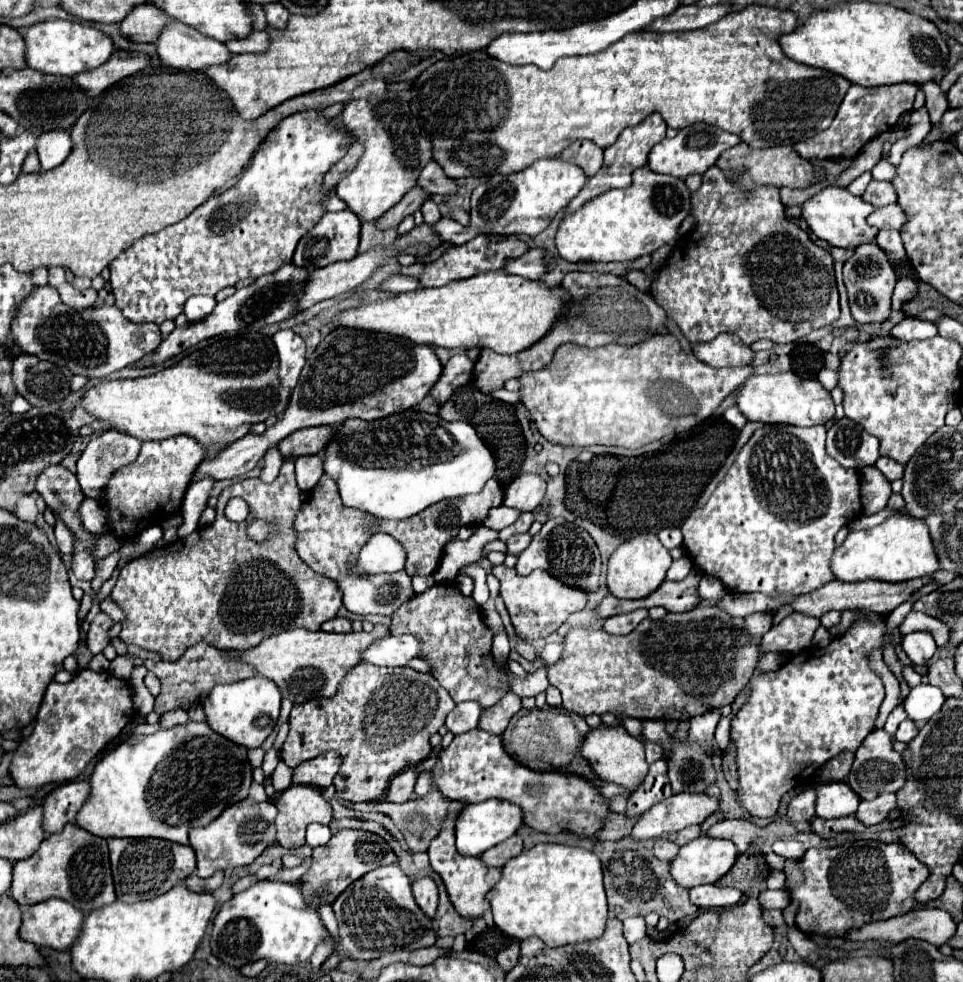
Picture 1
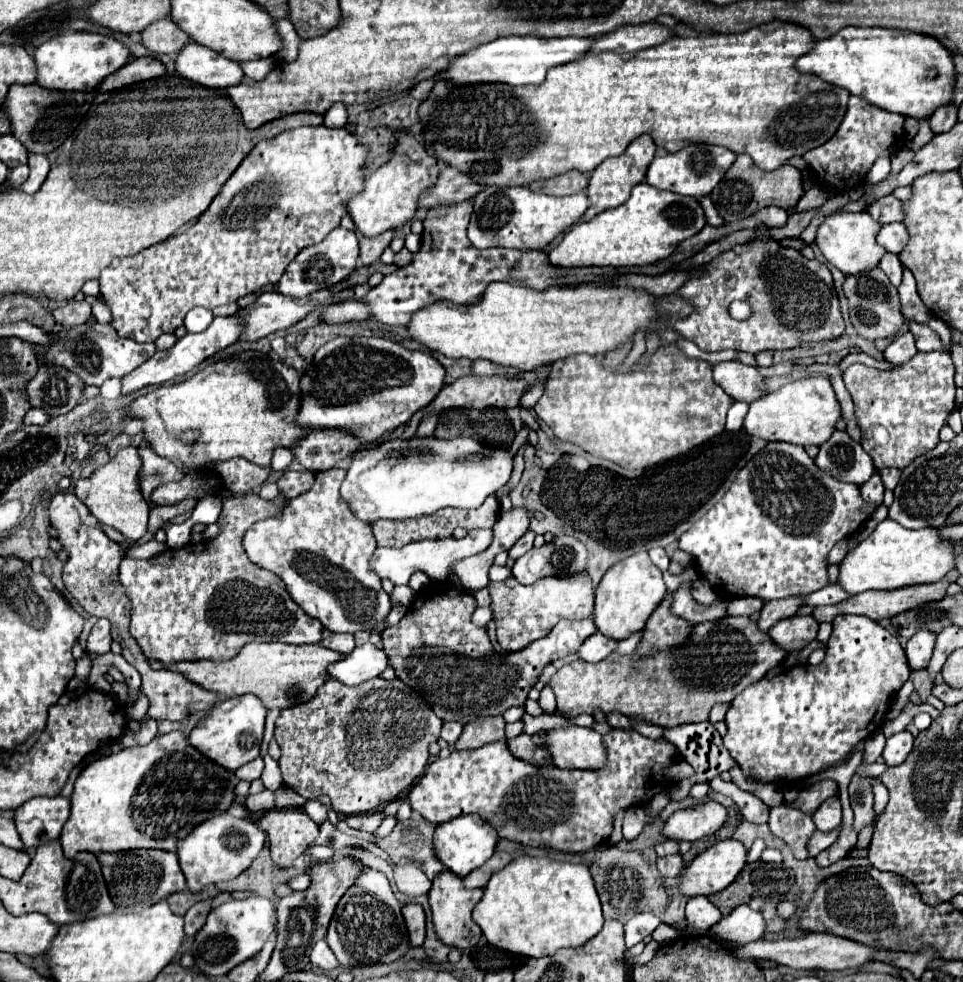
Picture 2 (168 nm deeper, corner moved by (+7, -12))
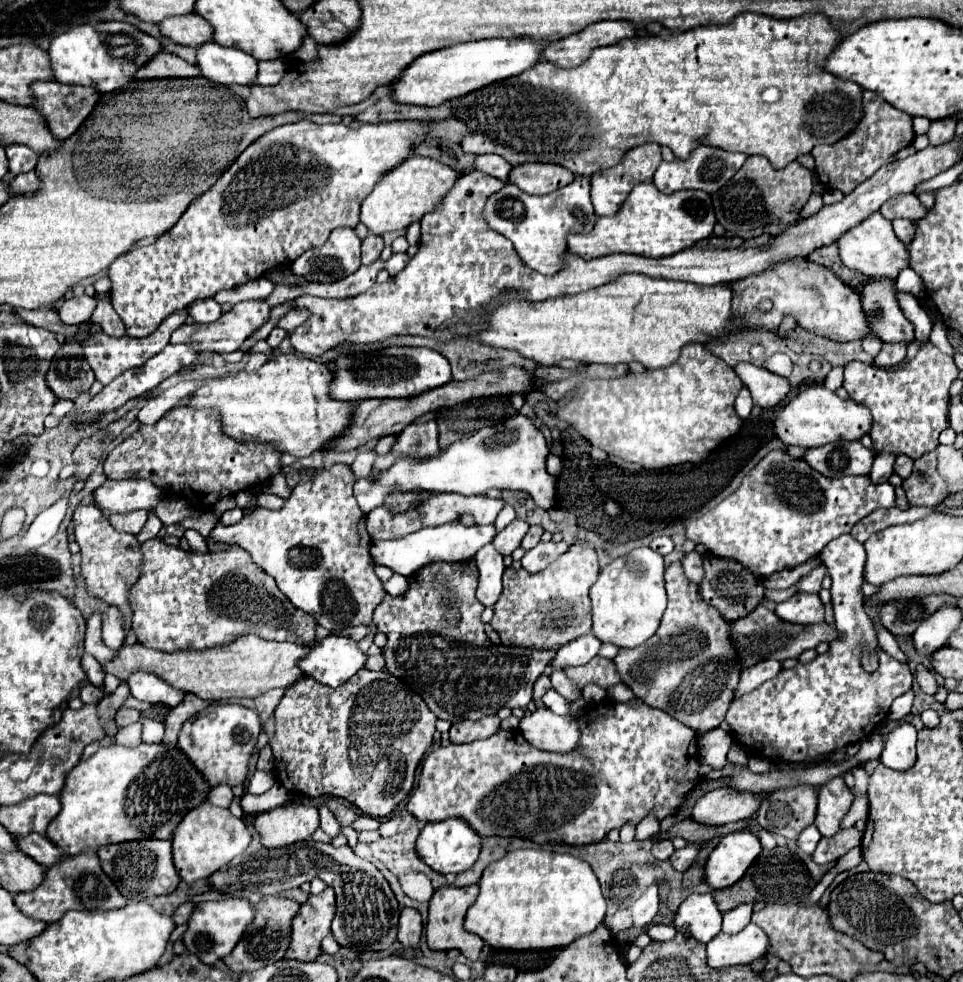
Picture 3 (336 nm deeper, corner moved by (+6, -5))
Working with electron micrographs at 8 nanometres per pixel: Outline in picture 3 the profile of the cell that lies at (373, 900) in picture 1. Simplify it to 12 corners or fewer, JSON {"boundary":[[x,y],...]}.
{"boundary":[[305,840],[211,874],[251,900],[303,884],[335,890],[341,946],[385,950],[401,910],[375,864]]}

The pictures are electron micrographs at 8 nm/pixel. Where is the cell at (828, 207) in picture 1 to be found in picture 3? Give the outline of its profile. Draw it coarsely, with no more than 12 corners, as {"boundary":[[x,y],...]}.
{"boundary":[[879,212],[837,240],[847,268],[895,280],[907,246]]}

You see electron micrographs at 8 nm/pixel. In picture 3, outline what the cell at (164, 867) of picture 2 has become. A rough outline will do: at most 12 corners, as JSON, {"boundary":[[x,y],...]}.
{"boundary":[[167,840],[97,850],[129,900],[171,894],[179,874]]}

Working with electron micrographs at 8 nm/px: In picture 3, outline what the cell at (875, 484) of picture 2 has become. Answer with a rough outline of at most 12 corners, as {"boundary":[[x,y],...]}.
{"boundary":[[877,454],[869,478],[887,482],[897,454]]}

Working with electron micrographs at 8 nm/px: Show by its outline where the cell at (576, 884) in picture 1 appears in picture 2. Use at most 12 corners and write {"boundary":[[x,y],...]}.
{"boundary":[[528,855],[472,911],[524,957],[582,947],[604,923],[586,865]]}

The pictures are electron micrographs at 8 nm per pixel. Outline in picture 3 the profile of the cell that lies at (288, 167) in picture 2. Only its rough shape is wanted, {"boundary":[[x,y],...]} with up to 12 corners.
{"boundary":[[429,122],[279,126],[109,266],[127,336],[359,224]]}

